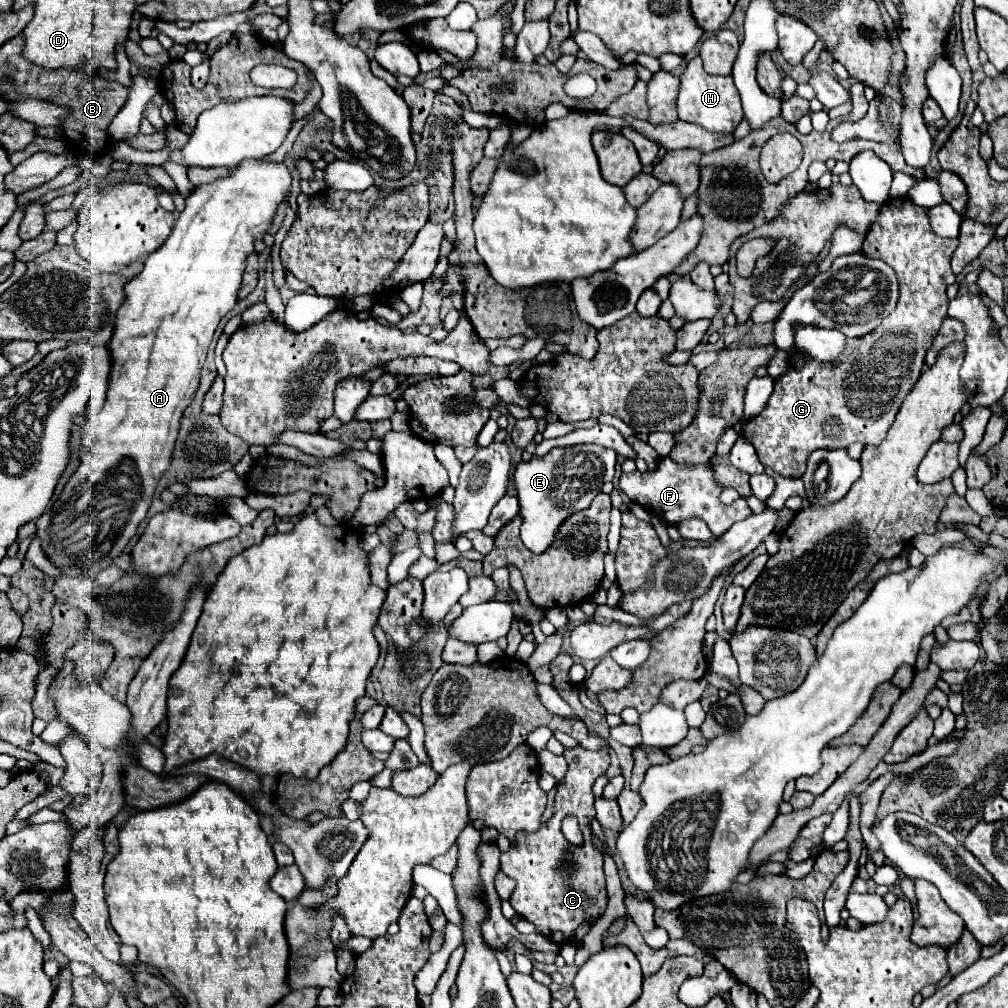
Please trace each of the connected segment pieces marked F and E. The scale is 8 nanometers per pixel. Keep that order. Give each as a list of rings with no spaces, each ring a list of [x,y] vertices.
[[[661,457],[659,467],[655,471],[621,473],[619,491],[623,491],[631,501],[643,505],[653,515],[661,517],[665,523],[679,523],[681,519],[699,517],[707,523],[713,537],[721,537],[733,523],[743,521],[751,515],[751,509],[745,499],[737,499],[727,507],[719,503],[721,487],[717,487],[717,481],[713,479],[713,475],[709,475],[709,465],[681,467],[669,457]]]
[[[581,443],[581,445],[573,445],[573,447],[553,447],[543,457],[533,457],[531,461],[519,461],[515,467],[515,473],[513,473],[513,481],[515,481],[515,489],[517,489],[517,499],[519,499],[519,517],[523,519],[523,525],[521,525],[523,545],[537,555],[547,551],[553,545],[561,523],[567,517],[571,517],[573,513],[587,509],[591,505],[593,497],[601,491],[601,485],[605,481],[613,481],[615,463],[617,463],[617,457],[615,457],[613,449],[605,449],[605,447],[599,447],[593,443]]]

